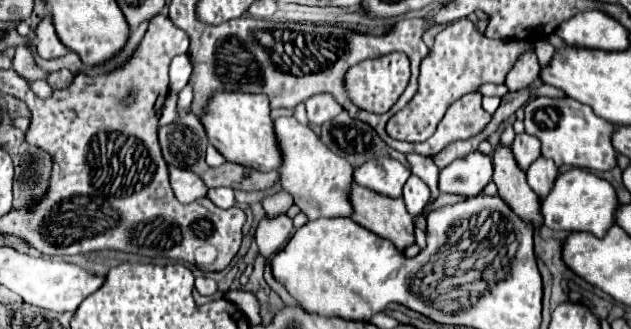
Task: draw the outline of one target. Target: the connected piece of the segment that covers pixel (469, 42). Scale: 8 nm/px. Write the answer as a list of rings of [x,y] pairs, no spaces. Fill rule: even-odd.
[[[468,18],[456,20],[445,26],[435,37],[434,45],[428,56],[420,64],[418,92],[416,96],[390,118],[386,132],[404,142],[424,142],[428,140],[438,122],[442,120],[448,107],[468,92],[474,92],[480,84],[504,84],[516,58],[533,46],[524,40],[490,40],[480,34]]]

